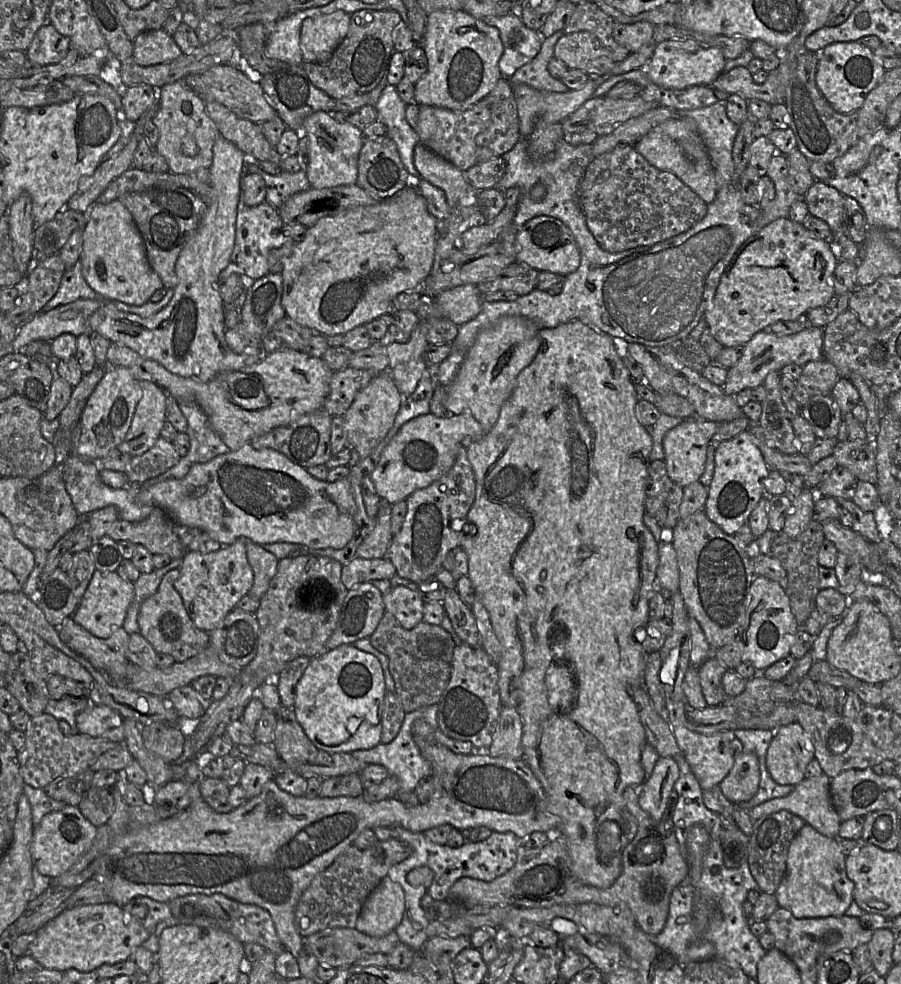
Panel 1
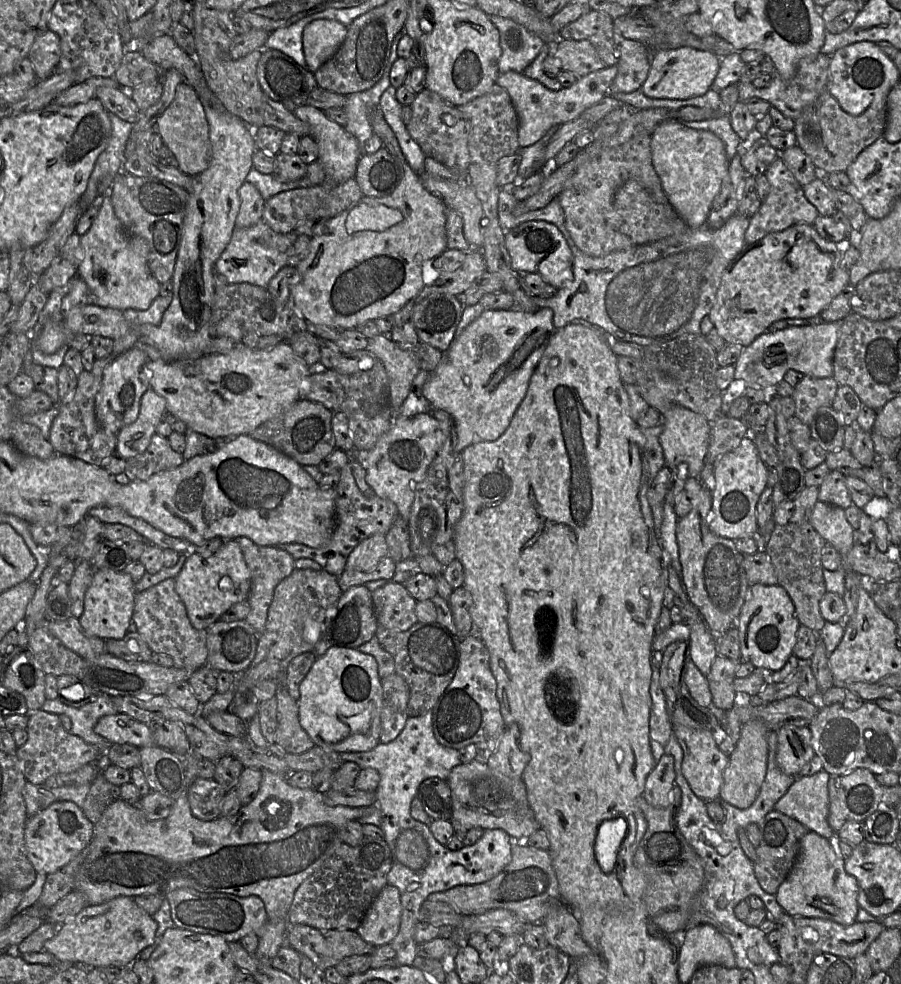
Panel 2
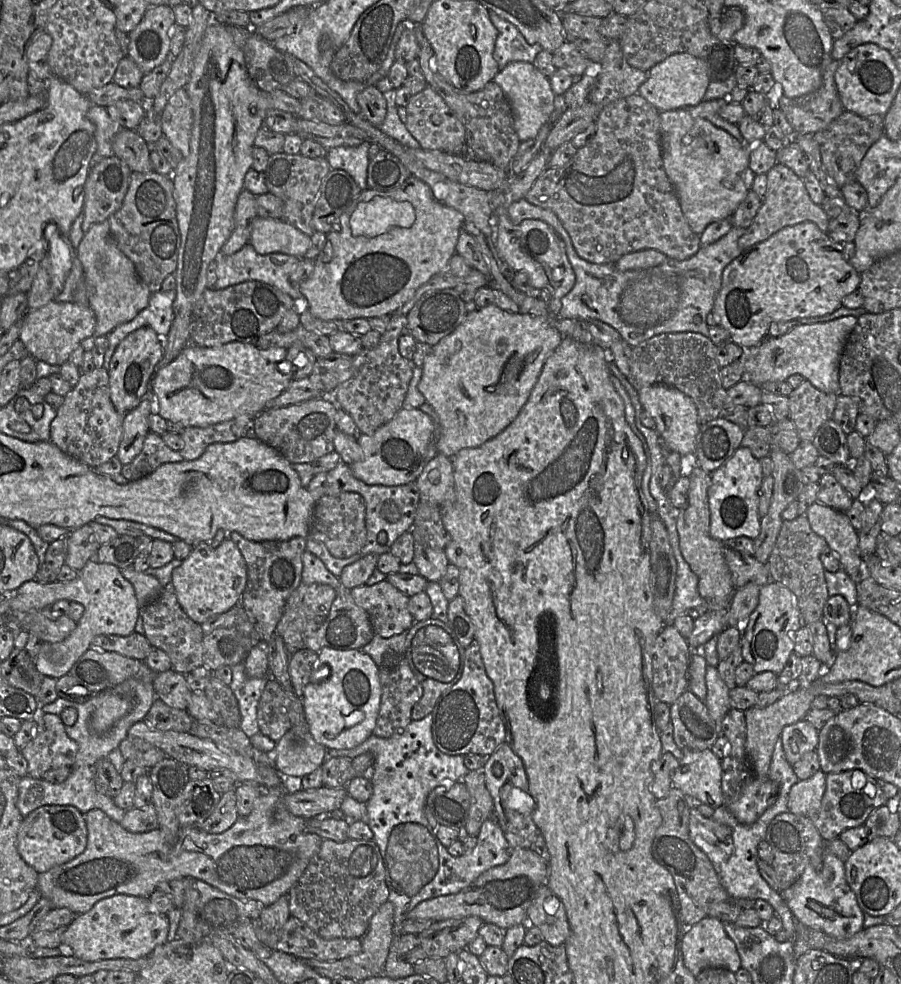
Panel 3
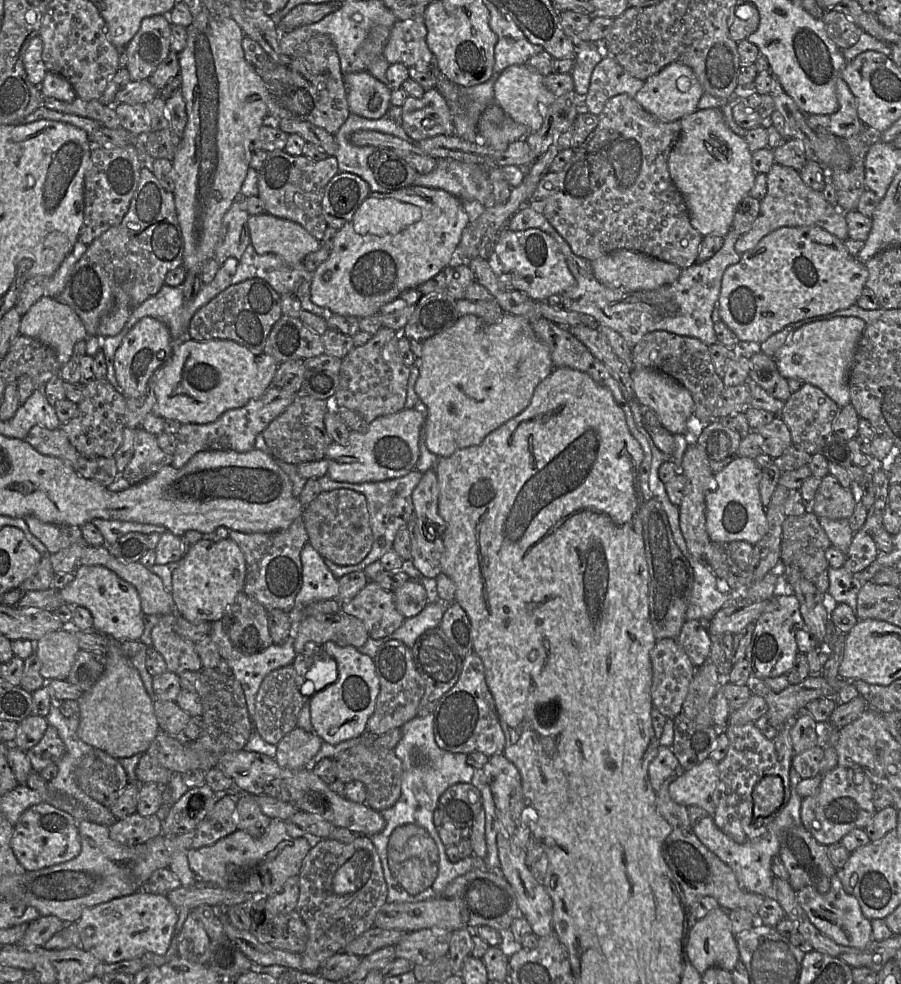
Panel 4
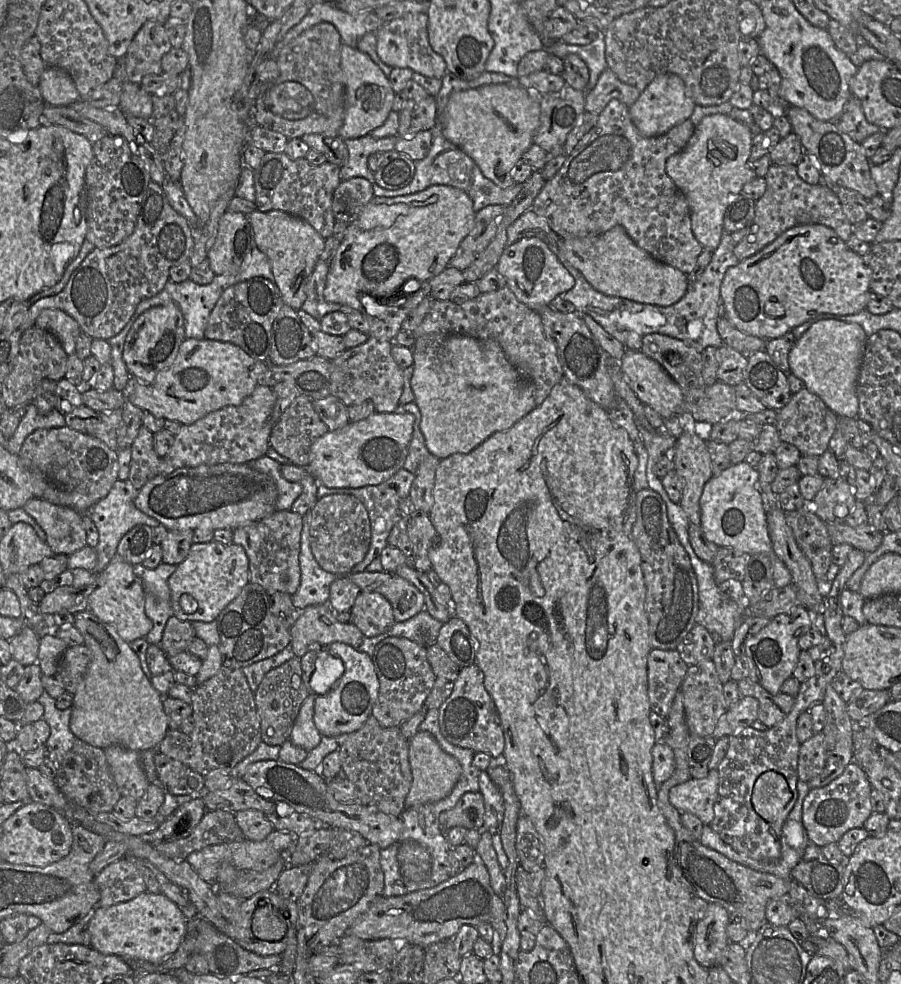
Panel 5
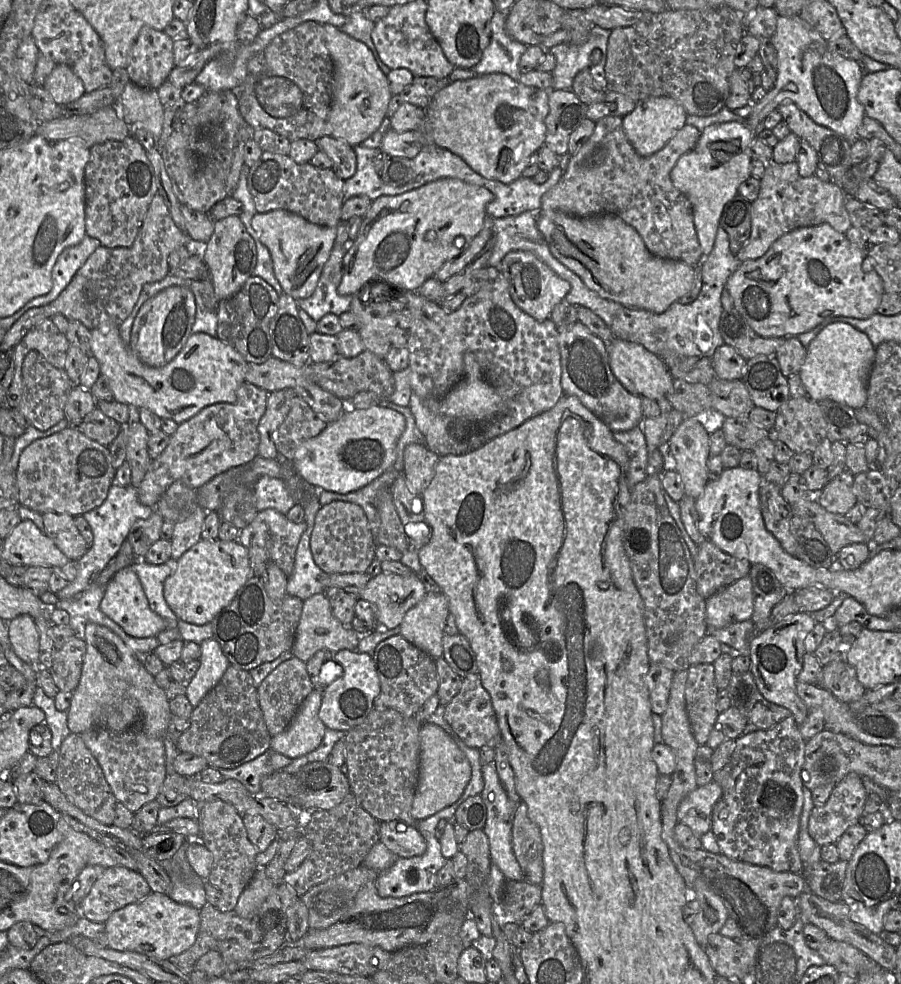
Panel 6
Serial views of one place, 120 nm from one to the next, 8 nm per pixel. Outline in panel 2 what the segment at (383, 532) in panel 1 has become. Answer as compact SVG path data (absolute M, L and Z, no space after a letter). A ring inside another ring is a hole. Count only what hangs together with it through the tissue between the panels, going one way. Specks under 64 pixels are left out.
M374 534L360 542L350 553L345 568L362 572L372 571L380 560L388 556L384 534Z

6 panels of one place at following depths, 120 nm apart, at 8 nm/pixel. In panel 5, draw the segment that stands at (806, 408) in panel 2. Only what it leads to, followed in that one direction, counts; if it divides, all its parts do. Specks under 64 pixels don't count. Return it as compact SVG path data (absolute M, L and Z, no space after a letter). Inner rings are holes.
M804 387L792 394L790 401L781 410L775 411L775 425L782 442L793 444L804 456L820 456L829 449L830 439L836 431L838 415L819 396Z

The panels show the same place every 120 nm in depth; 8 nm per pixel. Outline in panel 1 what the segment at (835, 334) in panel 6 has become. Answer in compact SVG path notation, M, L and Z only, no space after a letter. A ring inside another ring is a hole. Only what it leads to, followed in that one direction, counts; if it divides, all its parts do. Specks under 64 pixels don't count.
M811 326L792 335L776 335L771 331L760 331L745 344L739 361L728 369L723 390L727 395L736 395L745 388L763 384L770 371L780 371L787 364L804 366L810 361L825 359L823 356L824 328Z

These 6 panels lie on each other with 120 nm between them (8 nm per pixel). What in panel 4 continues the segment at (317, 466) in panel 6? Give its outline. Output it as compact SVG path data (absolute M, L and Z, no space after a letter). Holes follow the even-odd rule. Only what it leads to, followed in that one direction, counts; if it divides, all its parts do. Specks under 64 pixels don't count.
M412 409L380 416L369 423L365 432L351 431L347 444L333 442L327 449L327 475L337 482L362 484L400 478L415 469L420 457L419 439L425 416Z

